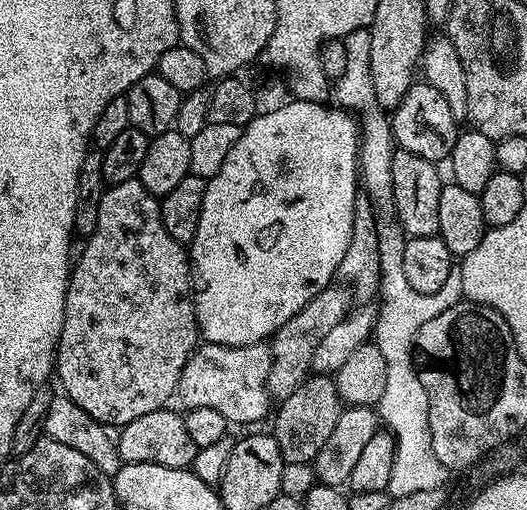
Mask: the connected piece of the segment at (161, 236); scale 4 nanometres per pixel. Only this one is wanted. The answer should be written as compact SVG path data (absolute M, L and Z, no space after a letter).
M139 179L124 181L115 187L107 186L102 193L102 199L98 203L98 216L96 217L96 229L86 239L84 253L73 264L70 272L70 284L66 286L66 308L64 309L64 325L58 342L58 354L56 356L56 379L62 382L61 390L98 423L103 423L107 428L120 429L125 423L136 421L136 417L144 417L144 413L163 410L171 398L175 398L180 373L184 365L189 361L200 343L200 332L196 313L194 312L194 300L192 298L192 272L190 270L190 256L183 244L177 243L172 237L168 237L168 229L164 229L162 209L159 200Z

